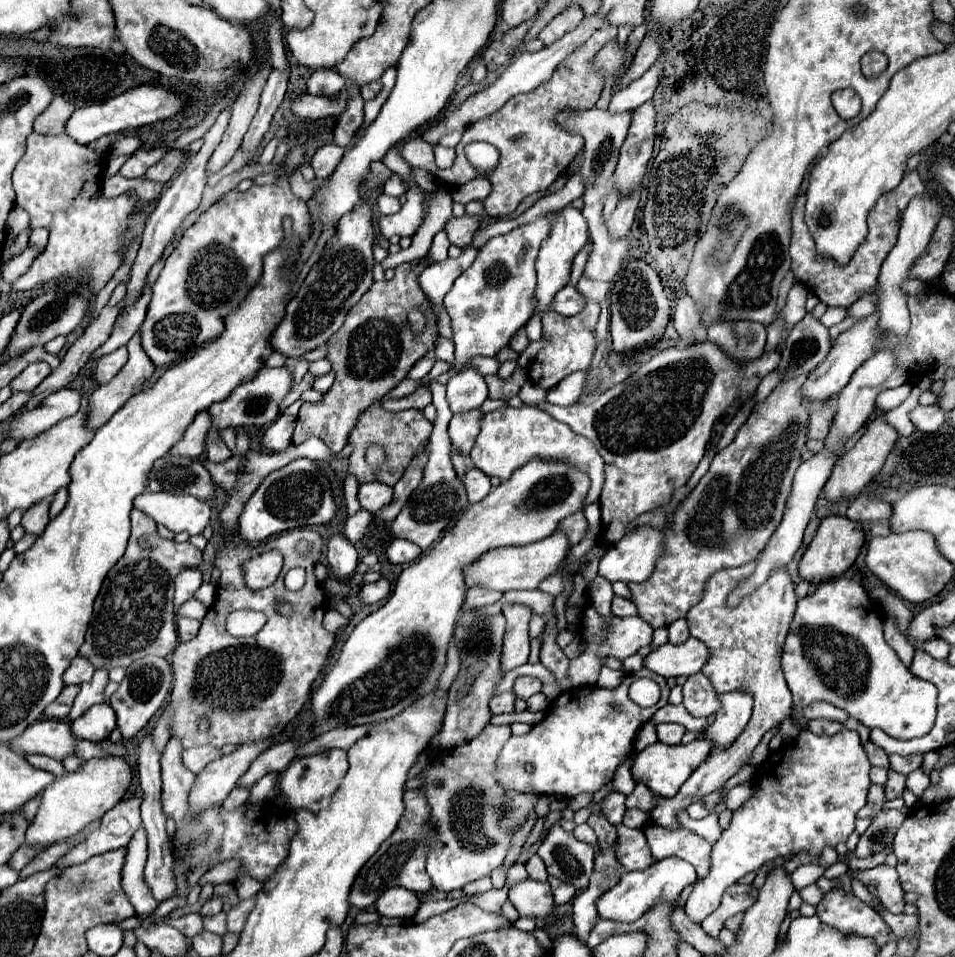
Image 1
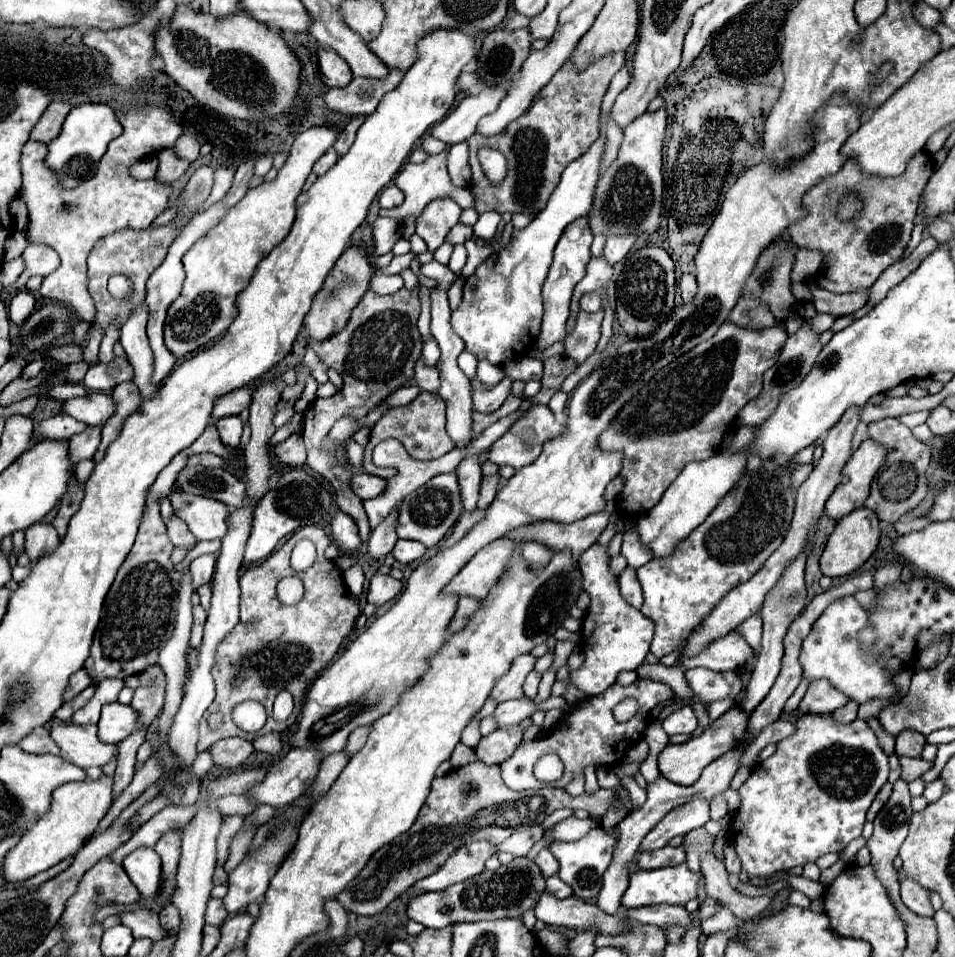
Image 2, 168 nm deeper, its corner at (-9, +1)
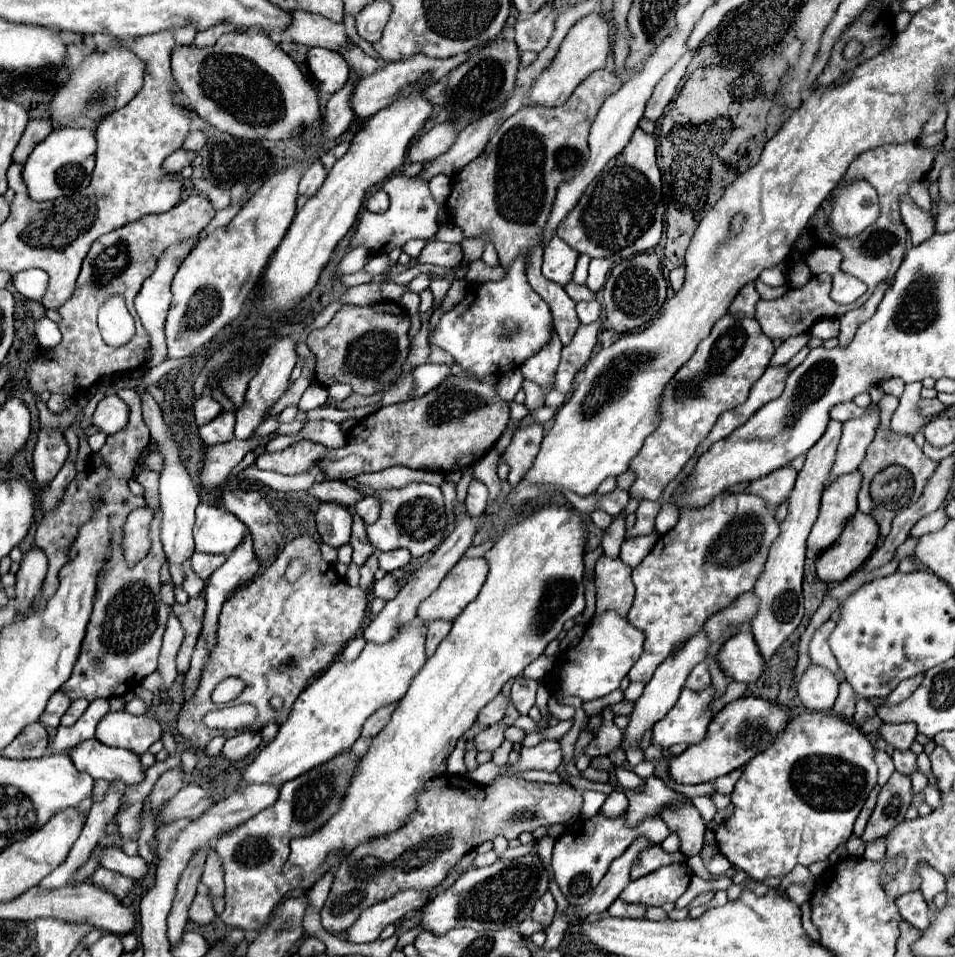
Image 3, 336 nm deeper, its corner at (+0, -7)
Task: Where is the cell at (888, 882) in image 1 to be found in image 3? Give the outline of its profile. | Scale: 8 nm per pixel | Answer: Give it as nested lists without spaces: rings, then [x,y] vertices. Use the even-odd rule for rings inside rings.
[[[921,891],[905,893],[897,899],[899,913],[907,923],[911,923],[915,929],[927,929],[929,927],[929,907],[921,895]]]

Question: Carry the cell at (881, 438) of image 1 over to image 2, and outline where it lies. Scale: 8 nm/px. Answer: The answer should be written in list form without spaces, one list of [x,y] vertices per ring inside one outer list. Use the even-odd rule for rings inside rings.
[[[870,439],[862,441],[860,449],[856,449],[856,451],[852,453],[850,461],[848,461],[846,467],[844,467],[844,475],[848,477],[848,481],[842,483],[840,487],[836,487],[834,493],[830,495],[830,499],[826,501],[826,515],[828,515],[828,517],[840,519],[840,517],[844,517],[844,515],[848,515],[848,513],[852,513],[854,509],[860,509],[860,507],[864,505],[866,497],[870,495],[870,483],[872,483],[872,479],[876,477],[876,473],[880,471],[882,463],[886,461],[886,453],[888,453],[886,447],[880,445],[880,443],[870,441]]]

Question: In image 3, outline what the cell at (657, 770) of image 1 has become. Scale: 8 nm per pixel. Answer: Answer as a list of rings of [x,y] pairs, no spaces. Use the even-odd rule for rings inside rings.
[[[741,697],[733,703],[727,703],[711,721],[705,741],[687,747],[679,757],[669,759],[669,775],[677,783],[707,783],[717,777],[723,777],[739,767],[743,767],[757,753],[767,749],[779,733],[791,721],[791,711],[783,705],[771,703],[761,697]],[[773,733],[773,739],[771,739]]]

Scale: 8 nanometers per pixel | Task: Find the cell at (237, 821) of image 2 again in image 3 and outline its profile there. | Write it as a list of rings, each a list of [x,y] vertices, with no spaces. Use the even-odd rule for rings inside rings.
[[[215,851],[209,853],[207,863],[205,863],[205,871],[203,871],[203,879],[201,879],[207,887],[209,887],[209,897],[223,897],[225,895],[225,885],[223,885],[223,867],[221,861],[217,857]]]

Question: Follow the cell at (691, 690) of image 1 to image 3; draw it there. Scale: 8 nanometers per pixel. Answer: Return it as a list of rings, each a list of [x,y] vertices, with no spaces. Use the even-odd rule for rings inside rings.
[[[701,661],[699,665],[695,665],[695,669],[689,673],[687,681],[685,681],[685,687],[687,689],[693,689],[693,691],[701,691],[705,689],[707,685],[711,685],[711,677],[709,677],[709,671],[707,671],[707,663]]]

